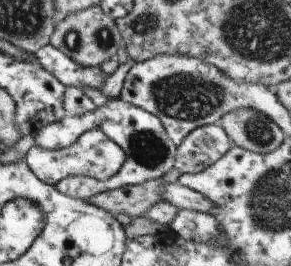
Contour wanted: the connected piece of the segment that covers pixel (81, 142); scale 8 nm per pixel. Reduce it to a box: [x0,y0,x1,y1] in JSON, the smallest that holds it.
[24,129,125,185]

